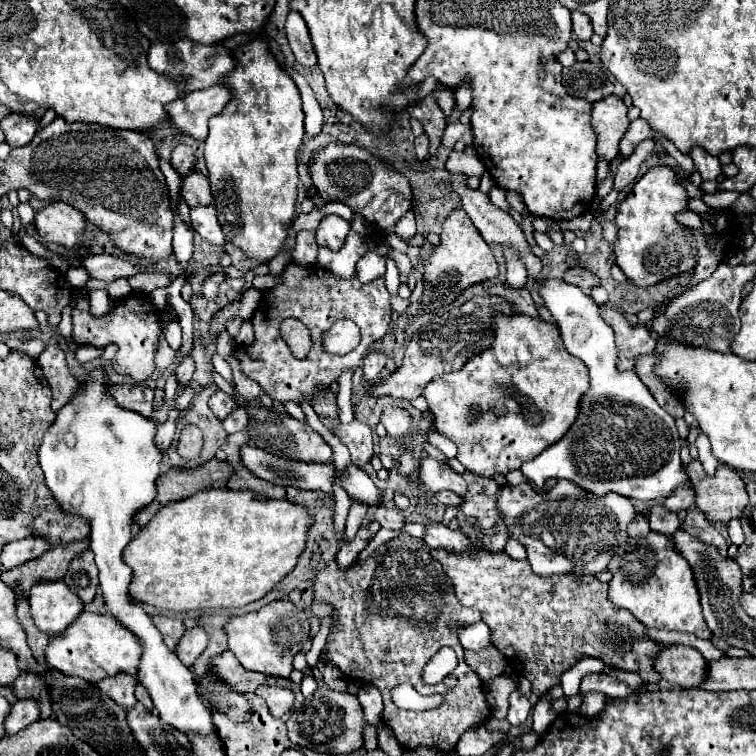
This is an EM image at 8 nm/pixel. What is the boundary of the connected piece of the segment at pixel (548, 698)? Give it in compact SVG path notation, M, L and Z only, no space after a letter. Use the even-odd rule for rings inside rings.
M559 684L549 688L549 692L539 698L537 706L533 708L533 732L537 736L543 736L549 730L549 724L553 724L553 720L557 718L557 712L553 710L553 702L561 698L563 698L563 688Z

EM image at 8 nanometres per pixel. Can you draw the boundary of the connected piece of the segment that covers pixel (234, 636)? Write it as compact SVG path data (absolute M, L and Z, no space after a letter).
M277 600L257 612L231 618L231 622L225 626L225 634L229 638L229 650L247 670L277 678L289 678L289 674L293 672L293 656L309 638L309 622L301 608L297 608L289 600Z

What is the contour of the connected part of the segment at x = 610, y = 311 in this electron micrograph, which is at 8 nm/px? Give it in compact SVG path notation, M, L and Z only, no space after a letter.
M601 306L601 316L615 330L615 344L619 350L619 364L617 364L619 370L633 370L637 356L655 352L657 340L653 338L647 326L629 324L629 320L623 314L619 314L615 308L609 306Z

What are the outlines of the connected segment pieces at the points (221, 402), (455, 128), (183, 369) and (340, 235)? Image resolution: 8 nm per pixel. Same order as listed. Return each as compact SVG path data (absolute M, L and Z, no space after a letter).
M217 390L217 392L209 398L209 408L211 408L211 412L213 412L219 420L223 420L235 406L237 406L237 404L231 400L231 396L225 394L223 390Z
M461 122L447 124L445 136L443 136L443 144L445 144L449 150L453 150L453 144L455 144L457 140L471 140L471 138L469 138L469 128L471 128L471 126L465 126L465 124L461 124Z
M185 358L185 360L177 366L177 370L175 370L175 378L177 378L179 388L185 388L185 386L189 384L191 374L193 374L193 360L191 360L191 358Z
M325 216L317 228L317 244L327 246L331 250L339 250L349 232L349 222L341 216Z

